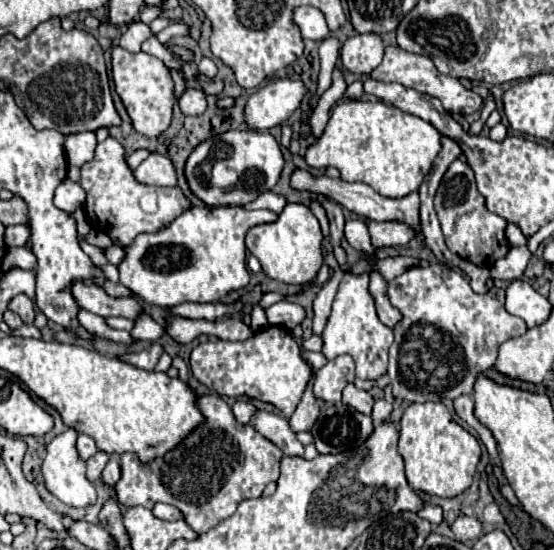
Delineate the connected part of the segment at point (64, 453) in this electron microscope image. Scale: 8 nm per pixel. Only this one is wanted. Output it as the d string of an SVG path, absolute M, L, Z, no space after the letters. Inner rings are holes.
M68 428L66 432L58 434L50 444L48 444L48 454L44 458L42 466L42 476L46 482L46 488L60 498L68 506L88 506L96 502L96 490L94 484L88 482L86 478L86 462L78 458L78 448L76 448L76 438L78 432L74 428Z

